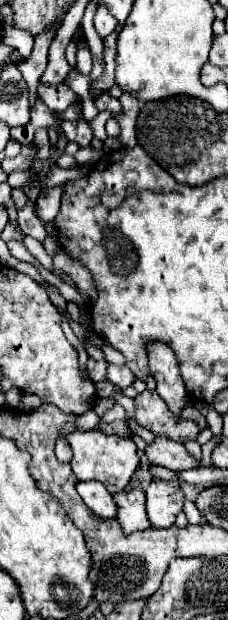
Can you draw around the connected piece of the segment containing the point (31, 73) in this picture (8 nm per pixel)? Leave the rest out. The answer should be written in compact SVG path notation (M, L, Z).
M51 27L49 31L37 35L37 37L35 37L33 53L31 53L23 63L19 63L19 69L23 71L23 77L27 79L30 111L33 109L35 99L37 98L35 94L37 85L39 85L39 77L43 75L45 65L47 65L47 49L49 49L49 45L51 45L55 33L57 33L57 27Z

